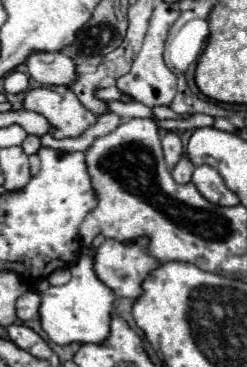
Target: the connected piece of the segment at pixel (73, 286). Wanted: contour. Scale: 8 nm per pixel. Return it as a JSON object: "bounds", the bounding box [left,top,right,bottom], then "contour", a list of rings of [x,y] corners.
{"bounds":[35,254,117,346],"contour":[[[81,254],[81,258],[71,266],[71,280],[65,286],[49,286],[41,280],[35,284],[35,290],[41,296],[41,326],[55,344],[67,346],[71,342],[103,342],[109,336],[111,312],[117,296],[97,278],[91,256]]]}

